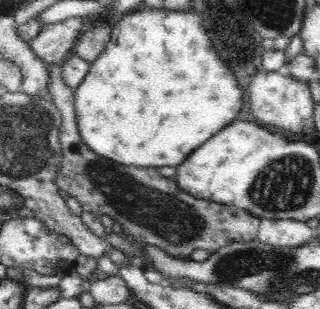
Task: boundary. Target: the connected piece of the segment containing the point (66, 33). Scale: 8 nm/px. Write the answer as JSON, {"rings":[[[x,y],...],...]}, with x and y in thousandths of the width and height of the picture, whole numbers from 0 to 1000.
{"rings":[[[219,55],[184,74],[147,78],[103,126],[88,129],[109,175],[150,210],[188,210],[225,172],[247,113],[275,74],[269,55]]]}

